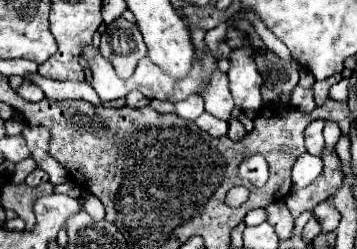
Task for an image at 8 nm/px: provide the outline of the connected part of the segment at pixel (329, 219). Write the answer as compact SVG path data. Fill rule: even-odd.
M326 202L318 204L314 210L314 216L316 220L320 222L320 228L322 232L334 232L338 228L338 222L340 222L340 212L336 208L330 208Z

